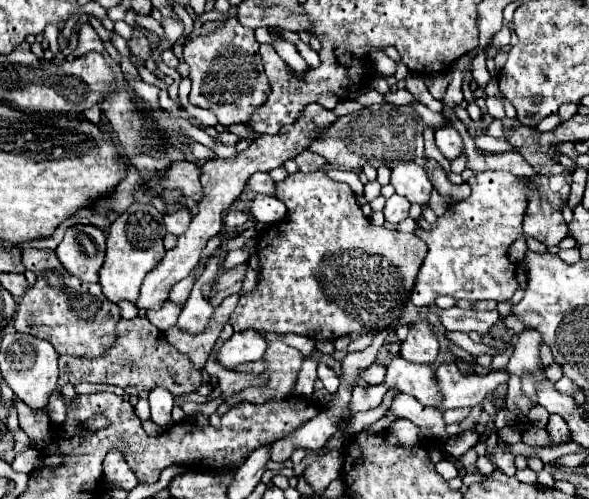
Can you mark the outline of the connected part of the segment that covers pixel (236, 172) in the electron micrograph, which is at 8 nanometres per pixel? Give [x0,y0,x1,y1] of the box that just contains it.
[136,104,336,310]

